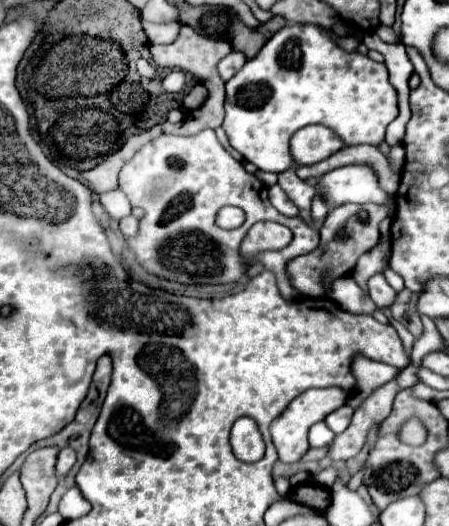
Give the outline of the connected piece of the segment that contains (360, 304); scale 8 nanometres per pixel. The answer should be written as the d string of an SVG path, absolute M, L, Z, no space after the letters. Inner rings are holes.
M352 277L336 279L334 285L332 285L330 297L342 309L348 309L352 313L368 313L368 315L372 315L376 311L376 303L368 297L368 293L364 293L364 289L360 289L356 285L356 281Z

